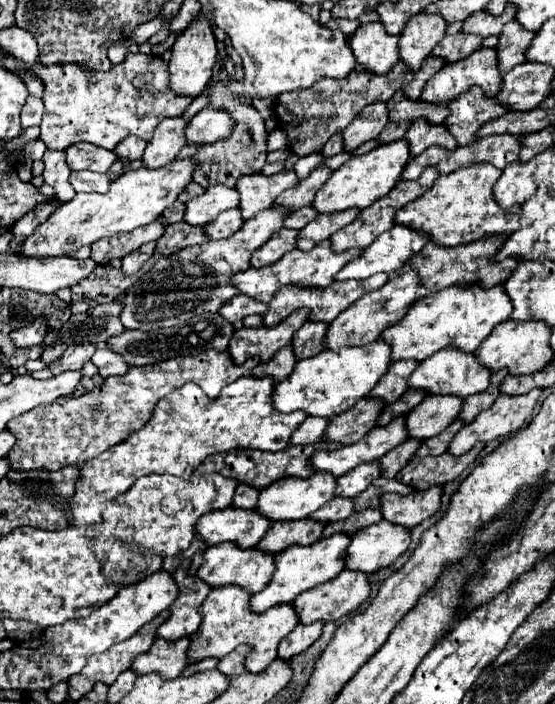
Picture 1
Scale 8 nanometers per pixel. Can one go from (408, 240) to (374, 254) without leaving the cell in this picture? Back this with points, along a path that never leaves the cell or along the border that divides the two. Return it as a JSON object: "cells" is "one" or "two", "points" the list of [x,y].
{"cells":"one","points":[[386,260]]}

